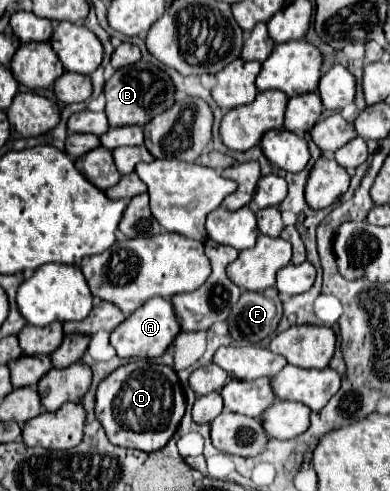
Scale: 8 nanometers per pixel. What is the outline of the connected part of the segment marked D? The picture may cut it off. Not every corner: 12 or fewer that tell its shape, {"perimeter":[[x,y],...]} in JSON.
{"perimeter":[[116,368],[96,392],[112,444],[160,450],[186,396],[174,368]]}

